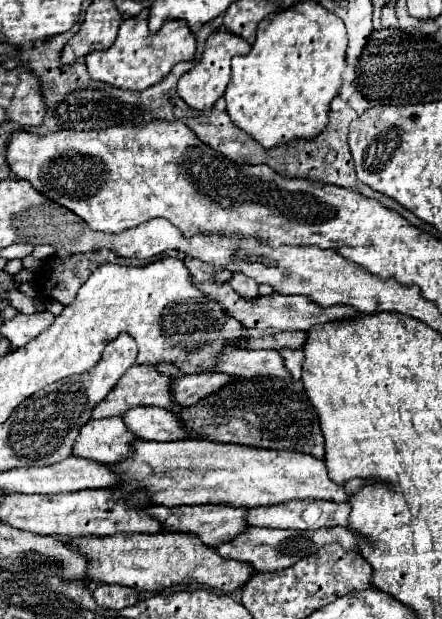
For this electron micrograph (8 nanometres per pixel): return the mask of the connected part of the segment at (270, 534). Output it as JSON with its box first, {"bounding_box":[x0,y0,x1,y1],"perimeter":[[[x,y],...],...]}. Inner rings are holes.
{"bounding_box":[216,528,358,572],"perimeter":[[[248,528],[246,532],[238,534],[234,540],[220,544],[216,552],[222,558],[232,558],[238,562],[246,562],[252,566],[254,572],[274,572],[288,568],[290,564],[298,562],[302,556],[310,556],[310,552],[318,552],[322,544],[340,540],[346,550],[358,550],[358,538],[348,528],[320,528],[320,530],[278,530],[278,528]]]}

